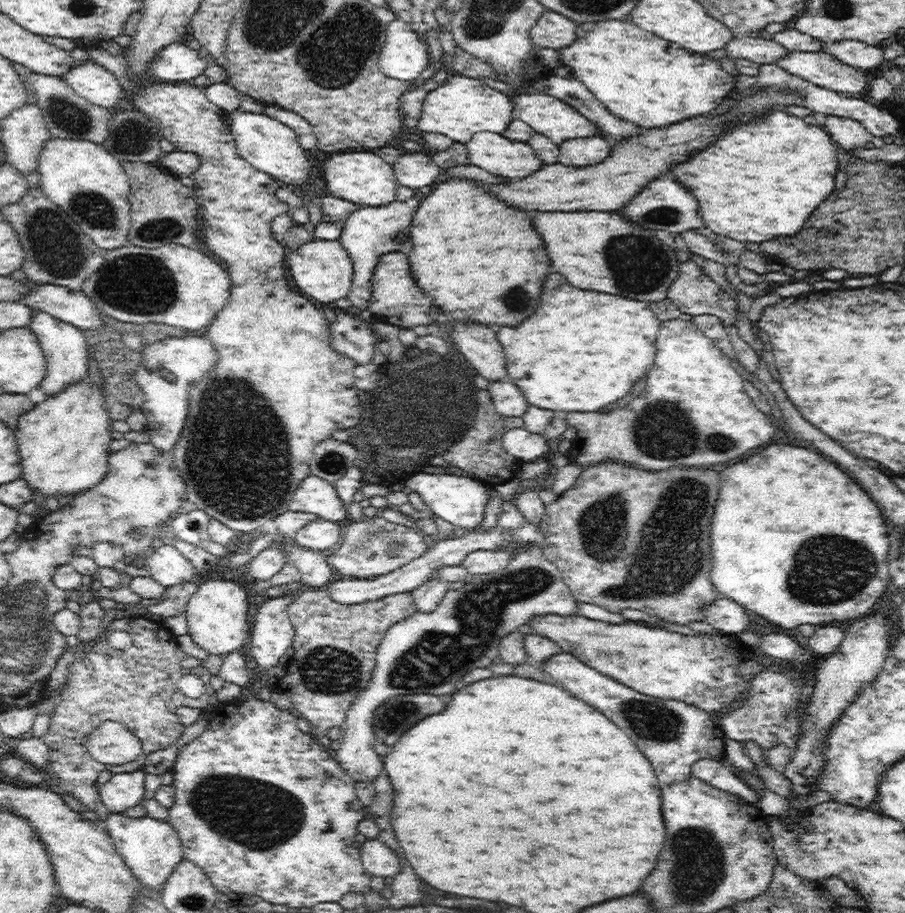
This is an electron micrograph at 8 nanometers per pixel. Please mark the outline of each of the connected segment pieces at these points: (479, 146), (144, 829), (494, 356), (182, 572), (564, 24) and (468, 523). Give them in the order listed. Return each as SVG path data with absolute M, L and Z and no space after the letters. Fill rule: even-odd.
M477 132L465 145L470 162L492 174L524 178L542 168L542 162L528 144L494 132Z
M108 813L109 816L102 822L106 831L109 832L111 843L122 856L122 861L128 865L135 878L152 896L161 896L162 886L168 880L176 866L183 860L183 848L178 833L168 822L152 819L148 816L141 818L130 818L124 813Z
M456 322L452 340L470 360L470 364L478 370L478 374L484 376L484 379L488 378L489 383L512 382L508 377L506 355L492 328L484 324Z
M168 542L161 543L146 559L146 568L150 576L166 588L190 582L197 572L194 565Z
M545 9L531 28L531 37L537 48L564 48L576 40L576 22L562 14Z
M416 473L403 482L410 490L422 497L427 510L455 528L475 528L484 518L484 508L488 504L490 492L495 489L495 484L480 483L475 479L458 476L450 473Z

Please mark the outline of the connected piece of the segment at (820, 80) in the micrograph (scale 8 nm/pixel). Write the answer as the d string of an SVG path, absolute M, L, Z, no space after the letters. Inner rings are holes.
M792 50L784 58L776 60L775 64L784 69L786 73L798 75L798 77L802 77L808 82L841 94L858 96L860 92L866 92L871 87L871 81L862 72L858 71L856 67L838 60L824 50L818 52Z

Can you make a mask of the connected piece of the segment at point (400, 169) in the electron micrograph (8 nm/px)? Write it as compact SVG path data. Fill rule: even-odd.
M406 153L400 155L393 164L396 180L399 185L408 186L416 191L422 186L434 185L438 180L440 167L433 161L432 155L421 153Z

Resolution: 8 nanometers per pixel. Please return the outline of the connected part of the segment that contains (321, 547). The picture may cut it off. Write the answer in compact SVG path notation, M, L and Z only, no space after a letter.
M316 517L312 522L298 529L291 540L304 549L330 553L339 546L342 534L337 522Z

